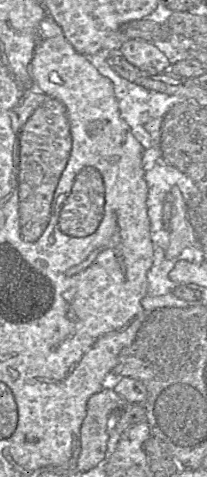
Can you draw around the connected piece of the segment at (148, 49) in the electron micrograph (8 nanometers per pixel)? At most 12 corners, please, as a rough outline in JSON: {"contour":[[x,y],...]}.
{"contour":[[144,39],[120,48],[133,66],[151,74],[170,70],[166,55]]}

